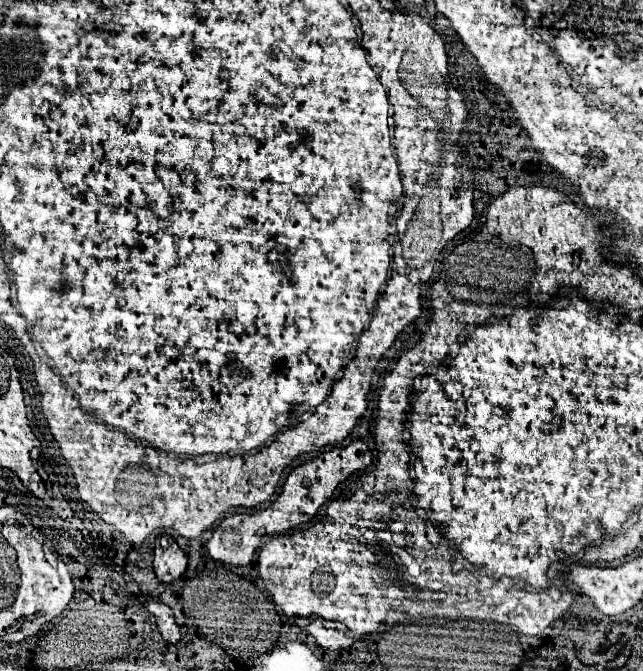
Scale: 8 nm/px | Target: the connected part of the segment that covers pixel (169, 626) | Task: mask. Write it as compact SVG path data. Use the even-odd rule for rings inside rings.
M151 600L151 602L147 602L147 610L155 616L157 628L159 628L159 632L161 632L163 640L175 644L175 642L181 638L181 632L179 632L179 626L175 624L175 618L173 618L171 608L169 608L167 604L163 604L163 602Z

